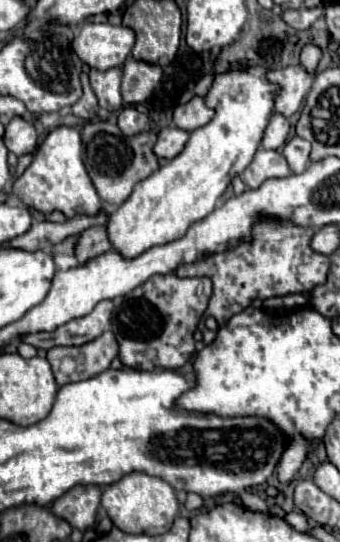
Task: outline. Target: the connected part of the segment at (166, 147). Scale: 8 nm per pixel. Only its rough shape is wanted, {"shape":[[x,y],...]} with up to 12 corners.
{"shape":[[176,126],[160,130],[152,150],[170,160],[182,152],[188,132]]}

